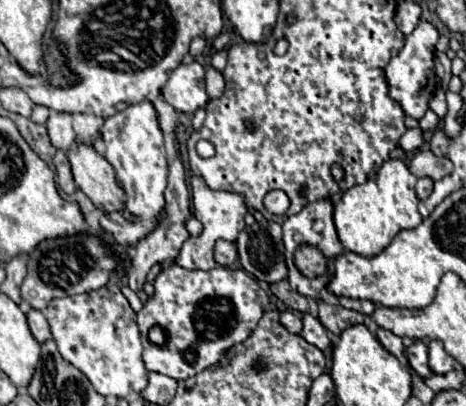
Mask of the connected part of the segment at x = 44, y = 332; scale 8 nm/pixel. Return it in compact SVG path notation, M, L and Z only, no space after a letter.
M32 309L32 311L28 313L28 325L30 325L30 331L32 331L32 335L36 337L38 343L46 343L48 339L52 339L48 321L46 321L46 317L44 317L40 311Z

